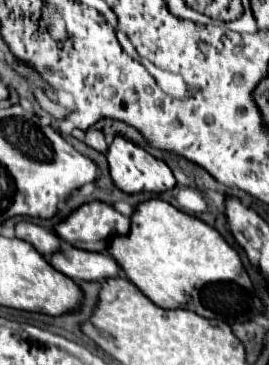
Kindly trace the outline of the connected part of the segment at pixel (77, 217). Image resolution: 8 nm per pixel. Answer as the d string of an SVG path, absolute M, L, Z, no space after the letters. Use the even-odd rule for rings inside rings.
M88 202L60 222L56 232L76 248L104 252L112 238L130 232L130 218L106 202Z

